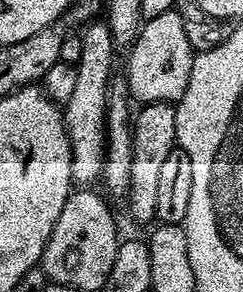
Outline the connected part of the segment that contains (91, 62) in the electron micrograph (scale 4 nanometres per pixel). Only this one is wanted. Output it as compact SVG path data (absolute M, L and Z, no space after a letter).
M91 21L81 28L80 61L76 64L76 86L72 97L64 105L66 132L72 149L74 183L94 185L101 180L106 160L106 94L115 74L116 44L110 27L104 21Z

